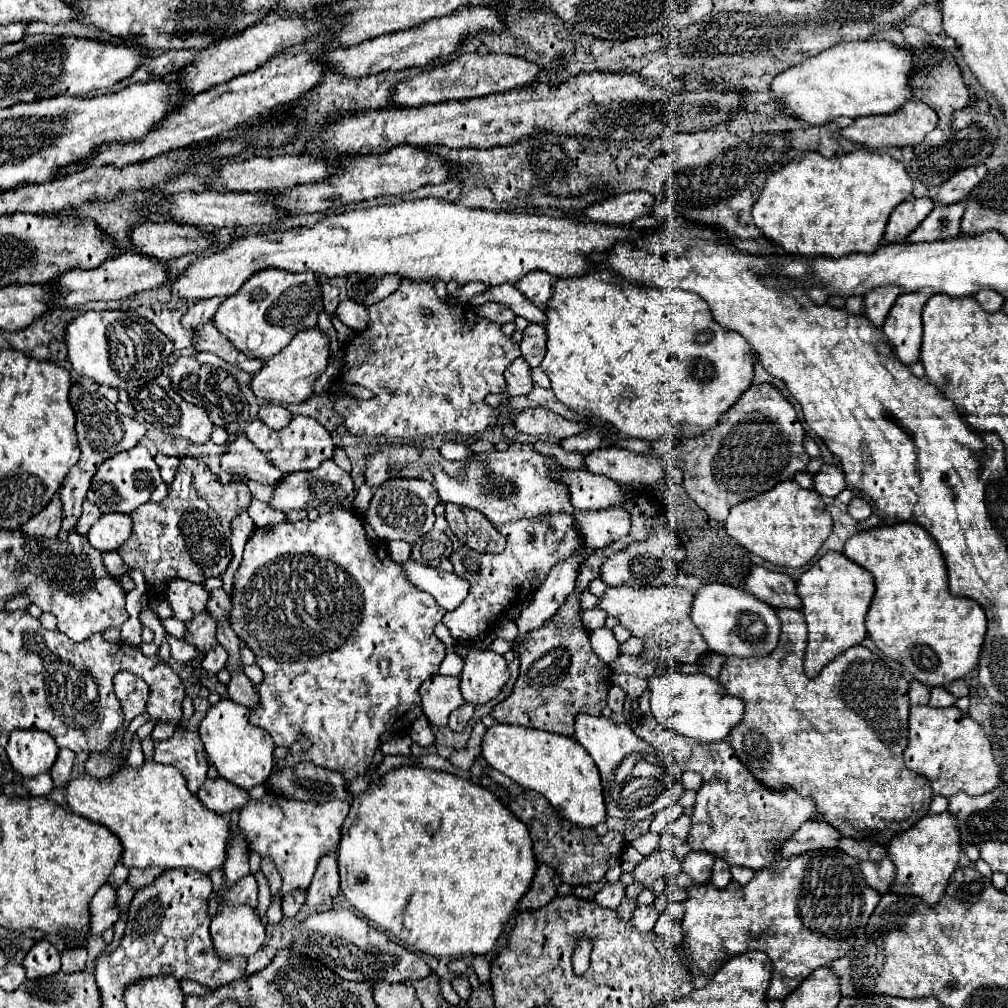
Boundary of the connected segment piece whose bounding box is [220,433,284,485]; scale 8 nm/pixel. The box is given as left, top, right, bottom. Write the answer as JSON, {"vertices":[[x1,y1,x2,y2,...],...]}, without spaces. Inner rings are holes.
{"vertices":[[236,433,236,439,228,443,226,449,228,451,220,457,220,467,230,475,248,477,264,485,274,485,284,475,272,463,268,463,262,451,244,433]]}

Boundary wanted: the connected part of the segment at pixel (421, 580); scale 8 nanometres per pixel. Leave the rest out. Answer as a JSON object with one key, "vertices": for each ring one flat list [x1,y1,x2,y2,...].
{"vertices":[[408,559,402,563,408,579,422,591,430,593,446,611,454,611,468,597,468,581,456,573,446,573,442,569,432,569]]}

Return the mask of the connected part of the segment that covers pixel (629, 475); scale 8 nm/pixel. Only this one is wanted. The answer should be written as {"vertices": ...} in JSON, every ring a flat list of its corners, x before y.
{"vertices":[[602,447,592,451,586,457,586,467,590,473,604,475,616,483,634,483,634,485,652,485,664,471,666,463,658,457,638,455,634,451,620,451,618,447]]}

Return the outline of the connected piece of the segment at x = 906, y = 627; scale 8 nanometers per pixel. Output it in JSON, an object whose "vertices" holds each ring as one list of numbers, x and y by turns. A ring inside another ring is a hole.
{"vertices":[[898,523,860,531,846,541,844,555,874,575,876,593,866,615,866,627,868,637,886,657,898,661,916,681,928,687,946,687,976,669,986,633,986,615,978,603,950,595,944,555,926,529,914,523]]}

